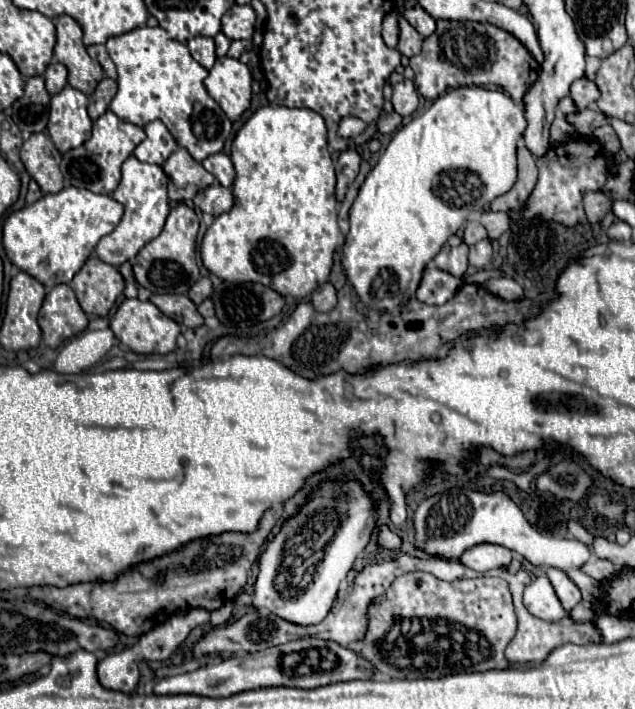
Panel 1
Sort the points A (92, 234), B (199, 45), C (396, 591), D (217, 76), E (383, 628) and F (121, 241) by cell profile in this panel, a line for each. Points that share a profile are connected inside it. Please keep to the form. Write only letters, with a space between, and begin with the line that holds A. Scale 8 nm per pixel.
A
B
C E
D
F

